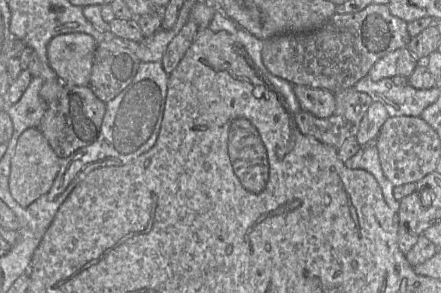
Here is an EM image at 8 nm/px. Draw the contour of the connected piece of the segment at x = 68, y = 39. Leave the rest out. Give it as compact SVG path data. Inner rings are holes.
M85 33L61 34L54 37L47 46L47 58L63 84L89 86L95 39Z

